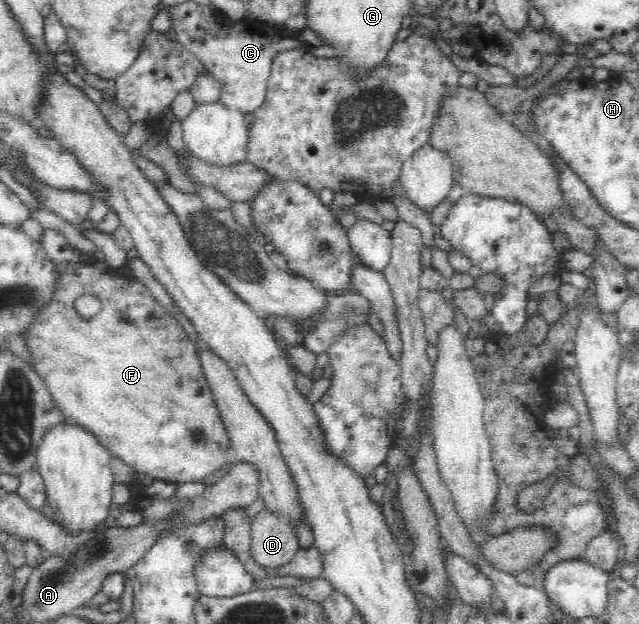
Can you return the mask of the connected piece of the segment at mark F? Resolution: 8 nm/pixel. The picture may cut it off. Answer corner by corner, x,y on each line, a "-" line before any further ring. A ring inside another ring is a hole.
76,259
75,261
53,261
53,274
55,274
55,279
53,280
53,289
51,290
50,302
46,302
44,306
40,306
38,310
36,310
36,314
34,314
34,318
31,318
31,321
27,324
26,328
21,332
20,336
24,339
24,344
26,344
26,350
28,350
28,354
30,354
30,362
32,362
33,371
41,378
41,382
45,386
45,390
49,392
49,396
52,399
52,402
55,404
55,407
66,417
66,420
69,424
74,424
76,426
82,427
84,430
90,432
92,435
96,437
98,443
108,451
108,454
112,457
118,457
122,462
129,464
134,467
136,472
141,472
144,474
149,474
153,476
155,479
168,481
170,483
179,483
179,482
203,482
206,476
210,476
214,474
214,472
223,468
229,460
231,460
231,452
230,452
230,444
229,438
226,432
226,427
223,425
223,419
220,416
218,407
216,406
212,389
210,389
210,385
208,381
206,381
206,373
204,373
204,369
202,369
202,359
200,359
200,353
198,353
198,347
196,347
196,342
190,340
190,338
186,335
184,328
177,321
176,318
170,316
168,310
164,308
164,306
152,295
152,291
142,283
139,279
132,277
132,275
124,275
118,271
118,268
108,266
105,262
98,262
98,259
90,259
88,262
82,262
82,259
-
82,294
94,294
98,297
98,300
102,303
102,307
100,311
94,318
84,319
80,314
78,314
78,310
76,310
76,300
82,296

